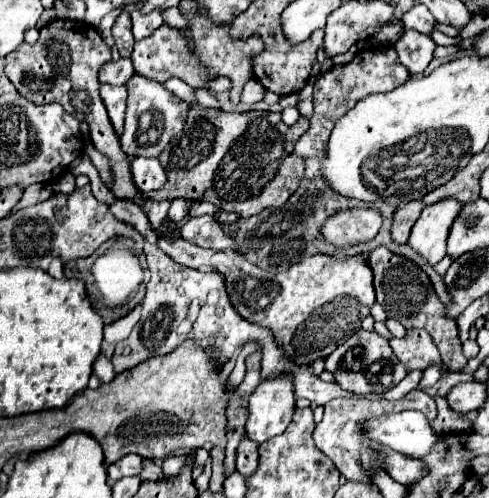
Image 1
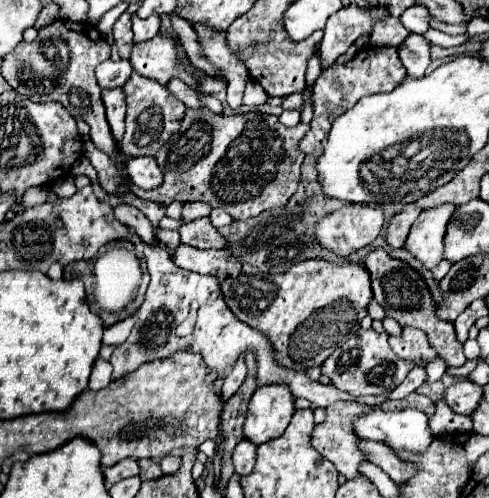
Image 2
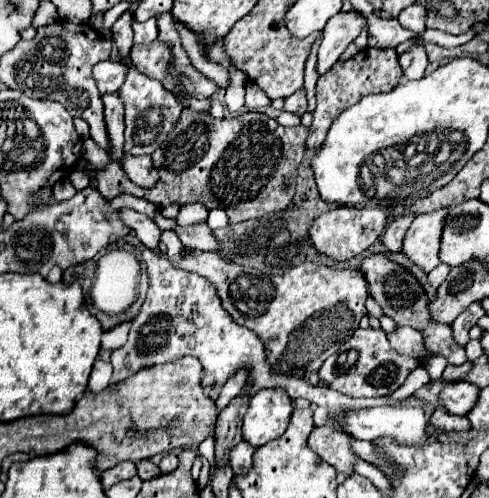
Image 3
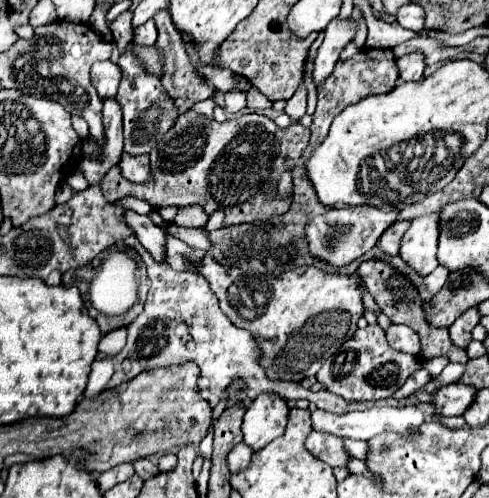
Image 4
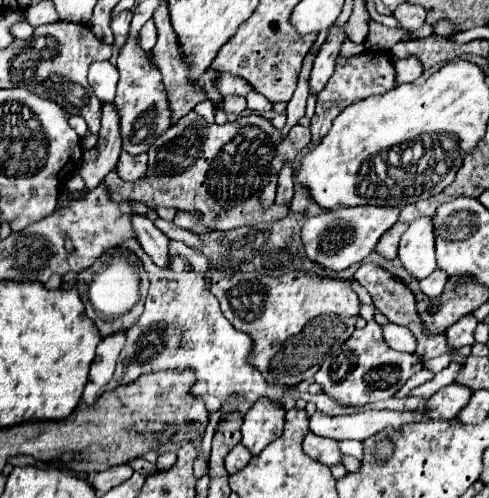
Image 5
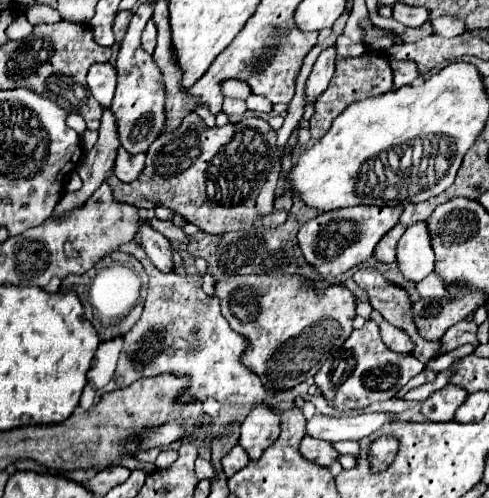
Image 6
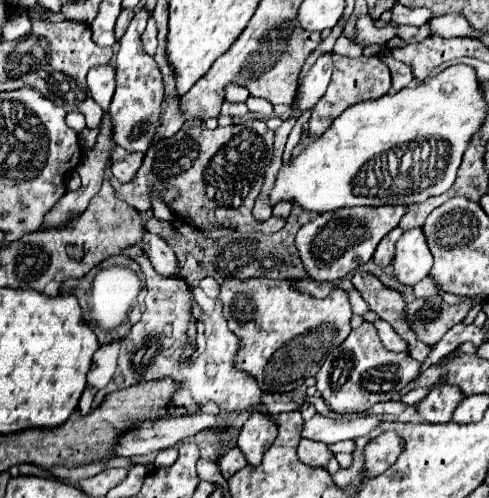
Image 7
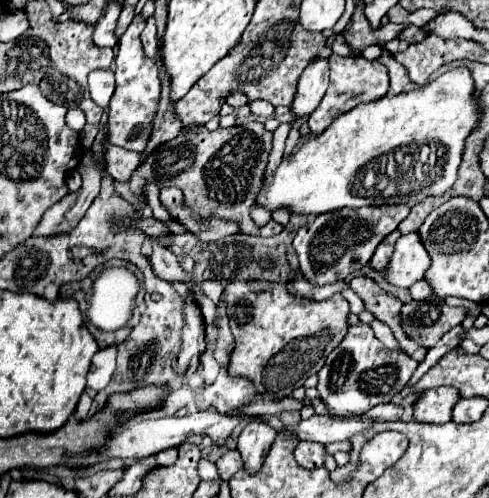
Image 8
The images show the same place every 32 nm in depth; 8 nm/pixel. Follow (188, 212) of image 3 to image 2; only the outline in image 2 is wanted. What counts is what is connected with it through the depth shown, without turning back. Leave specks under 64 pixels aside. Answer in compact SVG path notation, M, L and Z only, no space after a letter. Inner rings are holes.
M200 204L200 208L194 208L194 206L184 206L184 208L182 208L180 222L182 222L182 224L186 224L186 222L192 222L192 220L196 220L196 218L204 218L204 216L208 216L208 214L210 214L208 204L206 204L206 206L204 206L204 204Z

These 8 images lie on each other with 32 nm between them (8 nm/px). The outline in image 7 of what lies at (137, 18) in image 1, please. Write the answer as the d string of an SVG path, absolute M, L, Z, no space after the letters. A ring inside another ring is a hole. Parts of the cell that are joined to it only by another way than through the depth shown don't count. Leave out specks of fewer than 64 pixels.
M148 18L148 26L142 32L142 44L144 44L144 52L146 54L150 54L150 56L156 54L158 40L156 40L156 22L154 22L154 18Z

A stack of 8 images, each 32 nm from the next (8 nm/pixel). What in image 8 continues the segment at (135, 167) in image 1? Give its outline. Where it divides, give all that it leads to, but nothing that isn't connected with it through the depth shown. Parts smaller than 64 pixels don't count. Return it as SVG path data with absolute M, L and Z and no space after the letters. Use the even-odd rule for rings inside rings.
M106 146L104 150L104 166L108 174L118 182L126 182L132 176L132 172L138 168L138 164L140 164L138 152L128 152L116 146Z

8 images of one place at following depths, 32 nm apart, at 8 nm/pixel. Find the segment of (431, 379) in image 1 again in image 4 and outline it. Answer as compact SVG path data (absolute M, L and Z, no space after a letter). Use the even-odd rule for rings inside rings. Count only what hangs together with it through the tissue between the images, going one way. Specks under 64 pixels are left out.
M438 356L438 358L426 360L426 362L424 362L424 368L426 368L432 376L438 376L438 374L444 370L444 366L446 366L448 362L450 362L450 360L448 360L446 356Z

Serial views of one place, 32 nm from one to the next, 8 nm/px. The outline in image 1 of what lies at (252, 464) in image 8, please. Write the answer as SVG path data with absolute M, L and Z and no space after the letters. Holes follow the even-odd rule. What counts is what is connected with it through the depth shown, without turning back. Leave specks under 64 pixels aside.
M278 376L262 382L250 396L246 436L258 444L282 434L296 409L292 380Z

